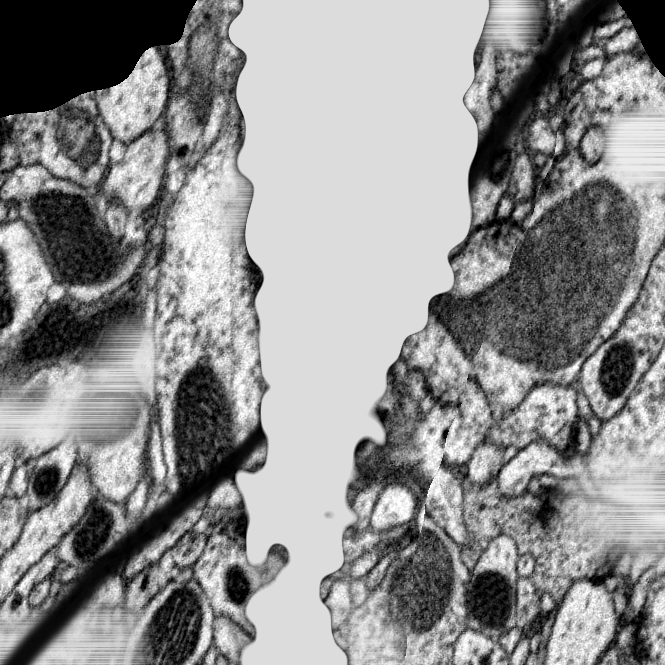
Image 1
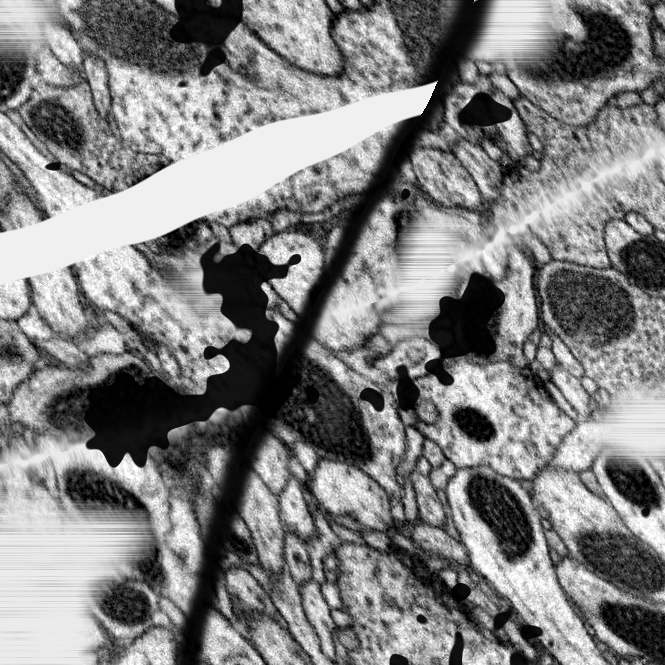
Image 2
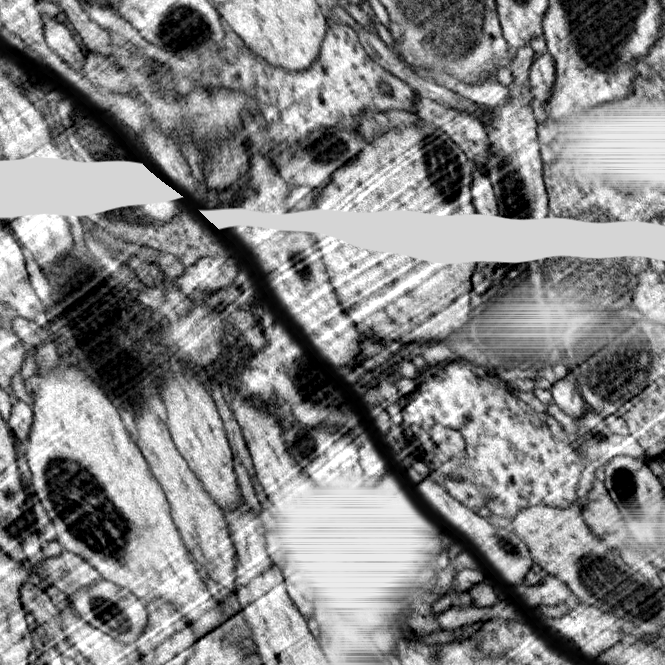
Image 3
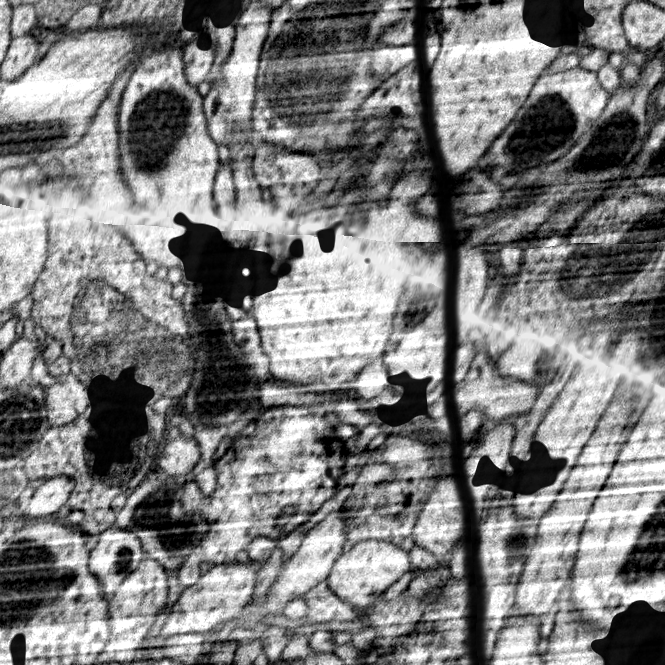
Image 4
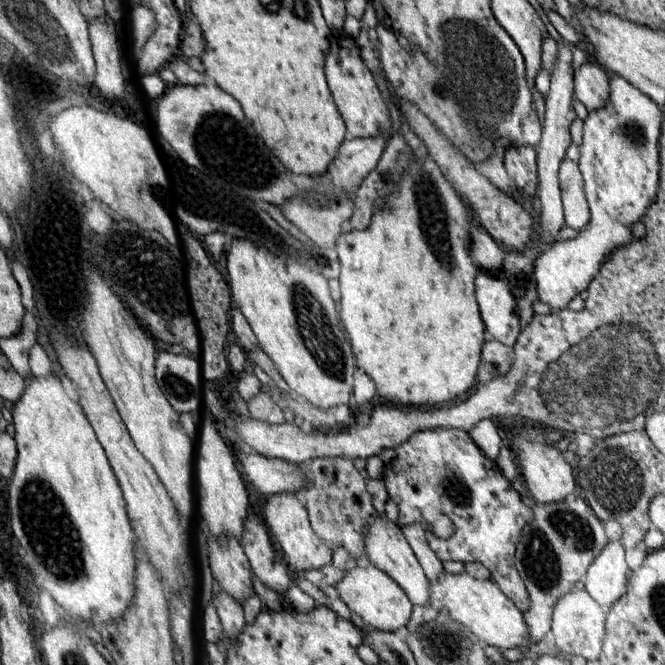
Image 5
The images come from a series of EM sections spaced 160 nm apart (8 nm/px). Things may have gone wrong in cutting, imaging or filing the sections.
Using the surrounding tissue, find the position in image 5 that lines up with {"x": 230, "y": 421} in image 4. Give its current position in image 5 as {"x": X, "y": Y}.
{"x": 507, "y": 450}

